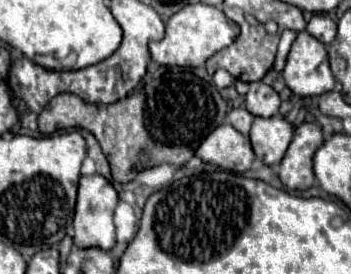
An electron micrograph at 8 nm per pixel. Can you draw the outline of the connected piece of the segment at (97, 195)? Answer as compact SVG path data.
M100 174L82 176L78 186L78 202L74 214L74 244L76 246L96 246L100 250L112 250L116 244L114 236L114 208L118 204L118 192L114 186Z

